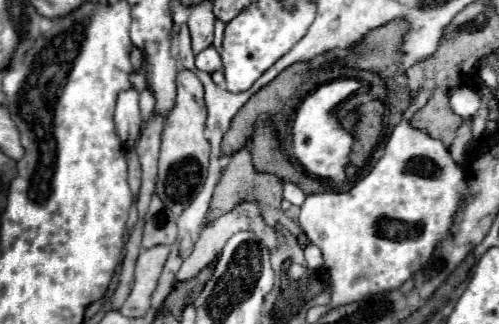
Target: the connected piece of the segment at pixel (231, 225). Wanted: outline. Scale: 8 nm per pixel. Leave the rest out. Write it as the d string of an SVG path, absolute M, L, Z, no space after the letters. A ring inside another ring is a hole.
M242 202L242 204L238 204L232 212L228 212L228 214L224 214L224 216L220 216L218 220L214 220L212 224L208 224L208 226L202 230L200 240L196 242L196 246L194 246L192 254L186 258L186 262L182 264L182 268L178 270L176 280L178 280L178 282L184 282L184 280L194 278L202 268L206 268L206 266L208 266L208 264L210 264L210 262L212 262L212 260L222 252L222 246L226 244L226 240L228 240L232 234L242 232L242 230L250 230L250 232L254 232L260 240L264 240L264 244L266 244L270 250L274 250L274 248L278 246L276 230L264 224L264 220L262 220L262 216L260 216L260 210L258 210L258 206L256 206L256 204L252 204L252 202Z

